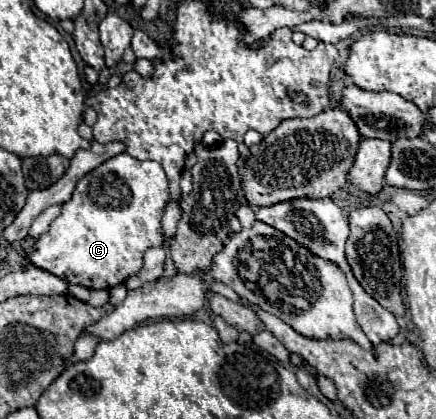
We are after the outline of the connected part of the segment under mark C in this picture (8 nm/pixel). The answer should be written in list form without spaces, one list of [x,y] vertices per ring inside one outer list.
[[[127,152],[117,154],[79,180],[73,198],[63,204],[61,214],[37,240],[33,254],[29,254],[29,260],[39,268],[49,270],[51,274],[57,274],[69,284],[79,284],[89,290],[107,290],[123,284],[127,278],[139,274],[147,248],[163,246],[167,242],[161,230],[161,218],[169,198],[169,184],[159,162],[141,162]]]

